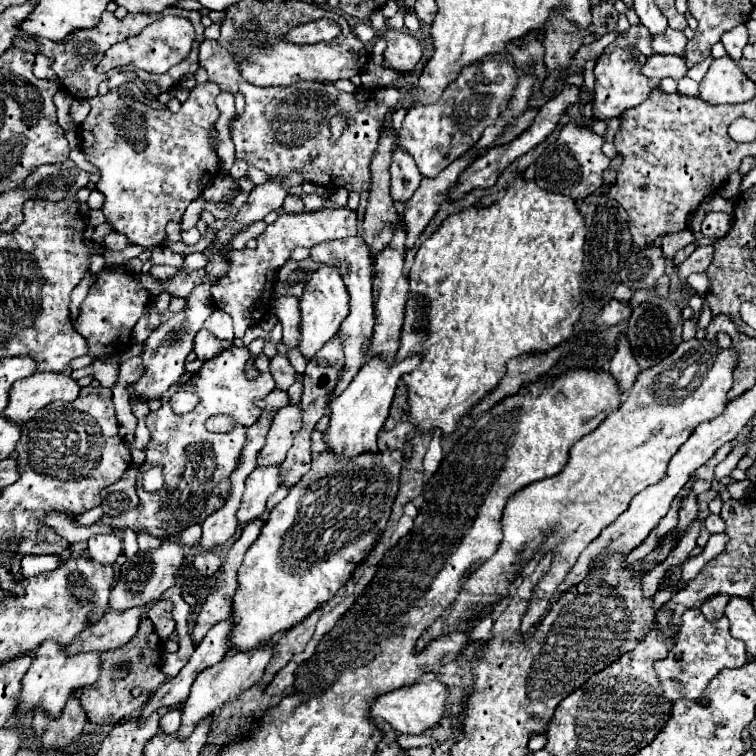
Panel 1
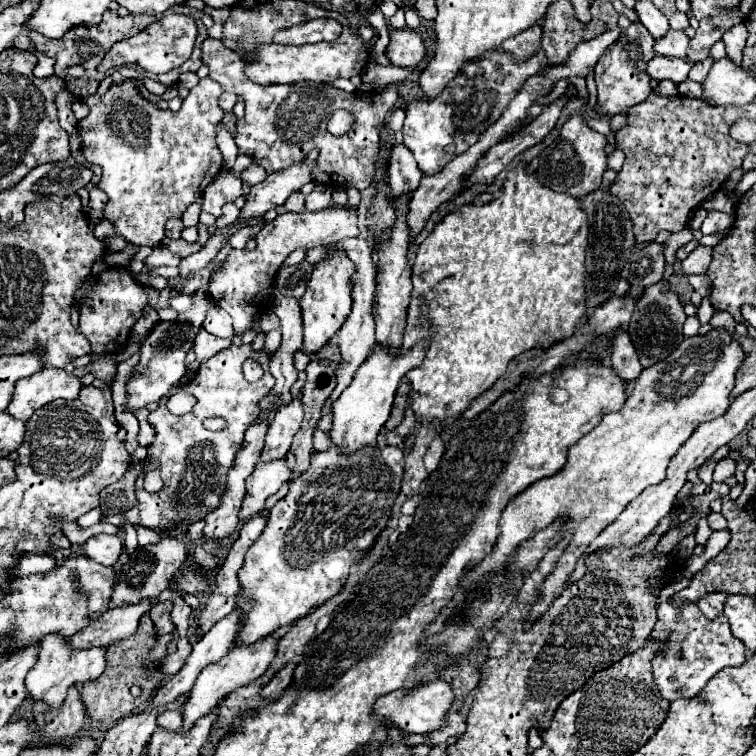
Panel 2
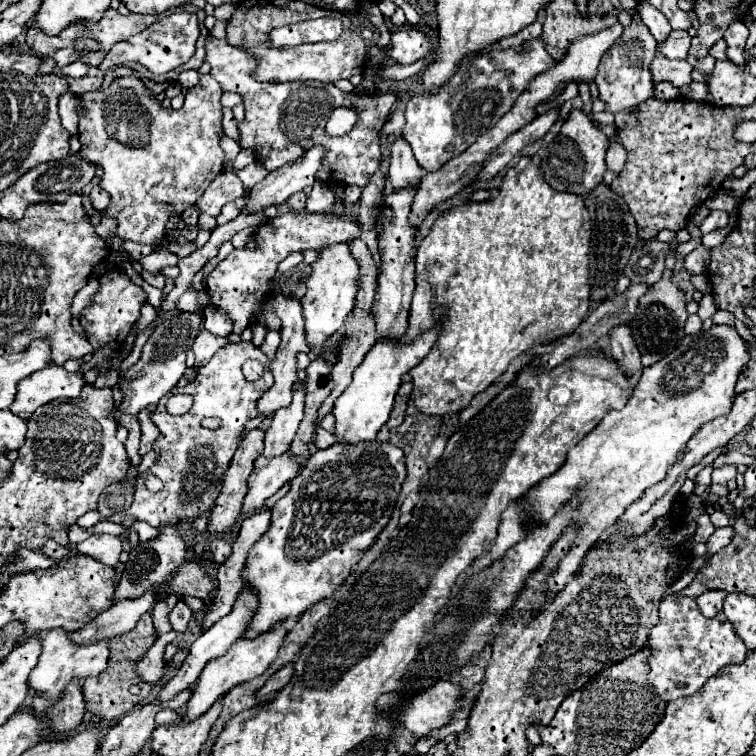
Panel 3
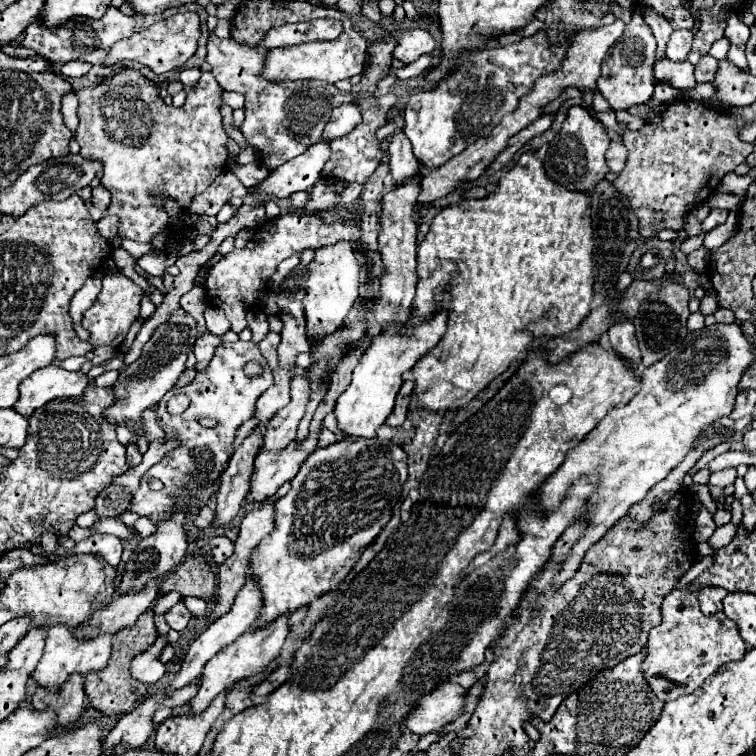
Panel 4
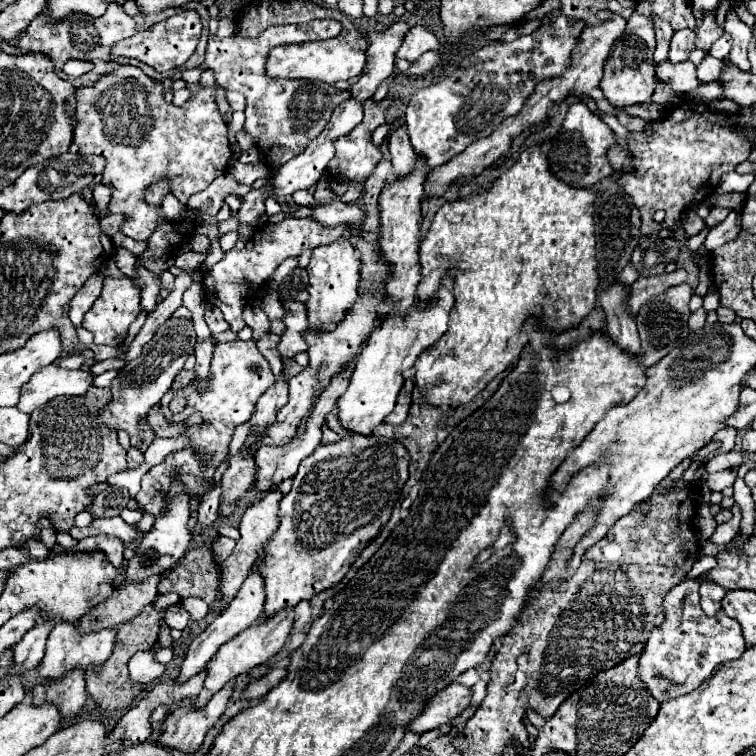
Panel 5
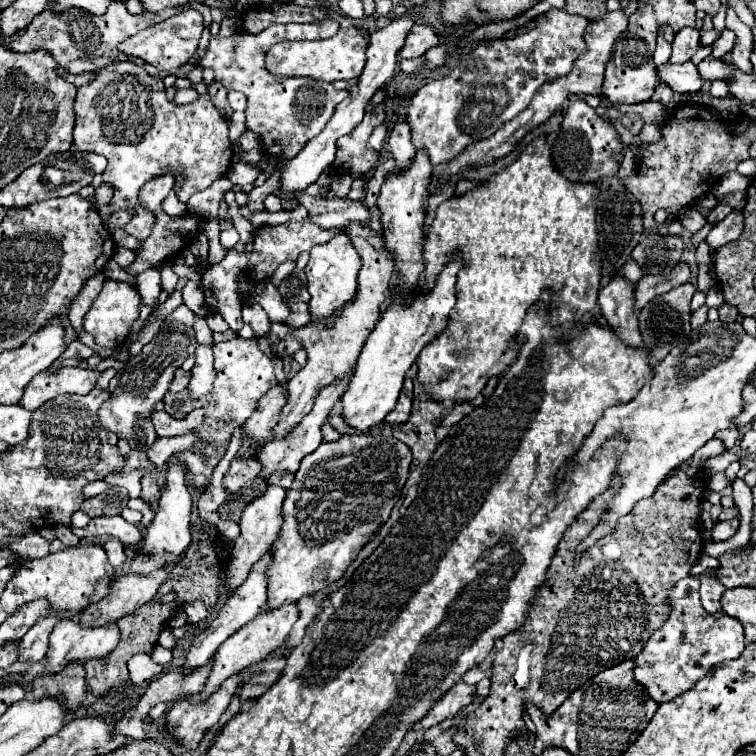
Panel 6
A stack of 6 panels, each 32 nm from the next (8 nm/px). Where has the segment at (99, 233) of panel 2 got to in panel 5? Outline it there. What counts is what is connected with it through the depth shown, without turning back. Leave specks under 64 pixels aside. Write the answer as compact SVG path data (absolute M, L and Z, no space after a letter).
M108 214L108 216L104 216L104 218L100 218L100 228L102 228L102 232L106 234L106 236L114 236L118 230L120 230L120 224L124 222L124 216L120 218L120 216L116 216L116 214Z

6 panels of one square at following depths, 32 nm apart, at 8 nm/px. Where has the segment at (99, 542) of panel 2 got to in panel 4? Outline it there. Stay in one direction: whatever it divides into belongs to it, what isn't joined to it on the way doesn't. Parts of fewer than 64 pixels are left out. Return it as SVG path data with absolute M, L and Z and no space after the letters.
M92 534L90 538L80 542L80 552L98 556L116 568L122 556L122 540L110 534Z

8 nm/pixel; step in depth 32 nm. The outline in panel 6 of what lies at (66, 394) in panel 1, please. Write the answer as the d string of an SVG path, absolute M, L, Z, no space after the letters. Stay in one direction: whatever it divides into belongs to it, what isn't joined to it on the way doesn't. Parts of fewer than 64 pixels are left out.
M52 368L36 374L24 388L20 406L26 410L36 410L44 402L60 394L84 394L96 386L98 372L90 368L58 368L52 374Z

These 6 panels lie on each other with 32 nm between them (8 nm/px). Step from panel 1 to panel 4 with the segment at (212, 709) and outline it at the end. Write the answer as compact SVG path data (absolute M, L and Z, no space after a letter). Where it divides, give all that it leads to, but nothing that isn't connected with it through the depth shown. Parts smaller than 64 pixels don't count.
M280 616L280 620L272 622L268 628L252 628L248 630L244 636L240 636L238 640L234 640L234 644L230 644L224 652L220 652L220 656L214 656L204 672L202 672L202 680L200 680L200 688L198 694L190 700L190 714L200 714L204 712L210 702L226 688L230 688L232 684L236 684L238 680L244 678L252 678L260 672L264 672L268 668L268 664L280 654L280 648L288 636L290 628L288 628L288 616Z

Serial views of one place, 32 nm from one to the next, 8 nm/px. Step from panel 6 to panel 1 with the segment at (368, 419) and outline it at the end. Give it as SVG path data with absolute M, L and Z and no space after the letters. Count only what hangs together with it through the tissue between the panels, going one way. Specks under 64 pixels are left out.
M414 356L412 360L402 360L394 362L390 368L386 366L384 358L370 358L354 376L350 386L336 396L328 408L330 408L330 424L324 430L324 442L330 452L334 452L340 458L356 458L366 452L378 452L376 438L378 432L382 430L384 420L388 418L388 410L394 398L394 390L398 386L398 380L402 374L412 372L420 364L420 356Z

